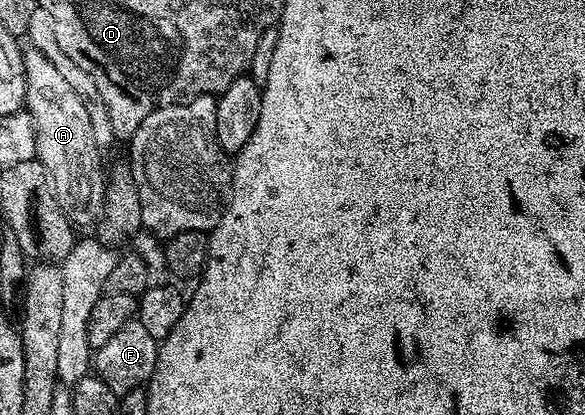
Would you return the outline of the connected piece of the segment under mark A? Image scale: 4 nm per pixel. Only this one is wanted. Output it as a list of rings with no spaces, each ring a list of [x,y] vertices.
[[[34,48],[23,50],[23,63],[25,64],[25,80],[27,81],[26,113],[30,114],[35,125],[37,136],[37,148],[35,149],[37,160],[45,164],[45,168],[51,177],[51,187],[55,190],[55,199],[63,208],[63,213],[71,219],[76,227],[82,228],[90,222],[98,223],[103,217],[103,201],[105,200],[105,166],[103,170],[103,158],[101,149],[94,142],[93,125],[89,122],[87,106],[69,88],[69,83],[61,77],[61,72],[49,64],[49,60],[41,51]]]

